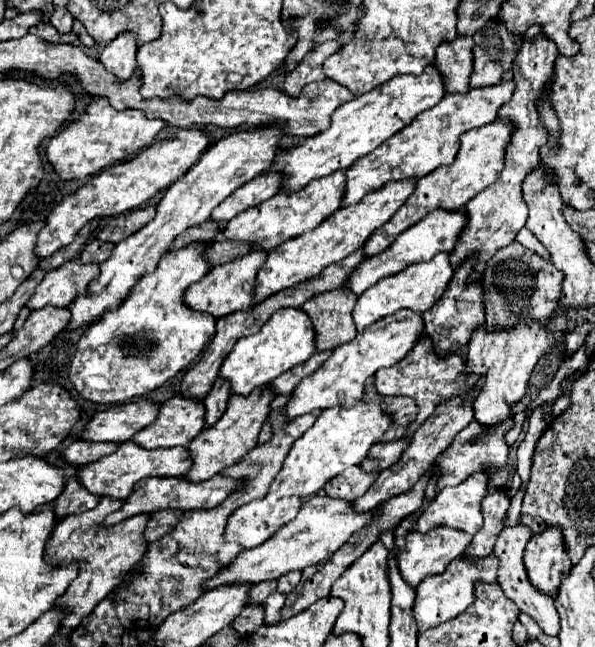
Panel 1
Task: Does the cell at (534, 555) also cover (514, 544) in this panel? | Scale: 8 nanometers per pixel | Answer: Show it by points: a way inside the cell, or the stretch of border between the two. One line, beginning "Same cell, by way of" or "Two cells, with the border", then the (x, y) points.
Two cells, with the border (532, 534), (524, 550), (524, 564), (527, 568), (529, 581), (537, 589), (554, 598)

